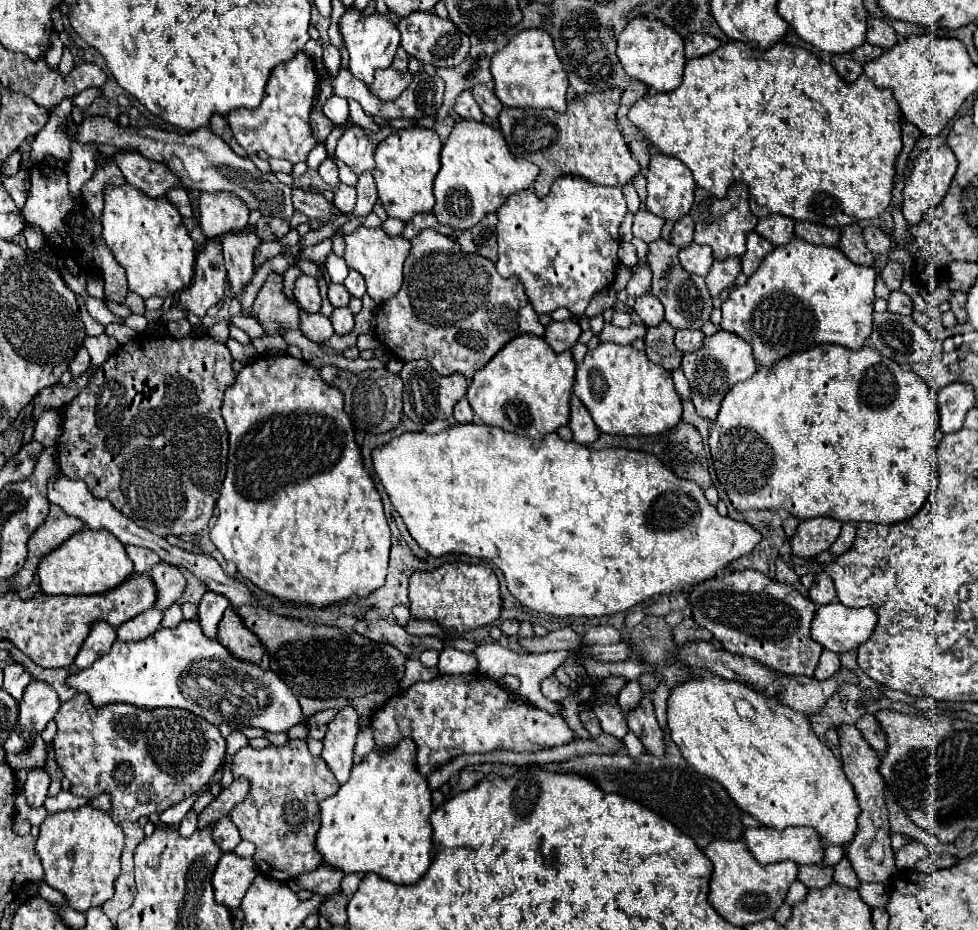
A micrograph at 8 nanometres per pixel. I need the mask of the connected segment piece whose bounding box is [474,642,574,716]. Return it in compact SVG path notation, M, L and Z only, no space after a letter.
M488 642L488 644L482 644L482 646L478 646L476 650L474 650L474 654L476 654L476 658L478 658L478 662L480 662L480 674L484 674L484 676L488 676L488 678L492 678L492 680L502 680L504 676L516 676L518 680L520 680L520 690L518 690L518 694L528 702L528 704L532 704L534 708L540 708L540 710L544 710L544 712L548 712L550 716L562 716L562 708L560 708L560 702L552 702L552 700L548 700L542 692L540 692L540 682L546 678L546 676L550 676L550 674L554 674L554 670L558 668L558 666L562 666L564 662L568 662L570 658L572 658L572 650L556 650L556 652L542 652L542 654L516 654L516 652L512 652L512 650L508 650L508 648L504 648L504 646L500 646L500 644L492 644L492 642Z

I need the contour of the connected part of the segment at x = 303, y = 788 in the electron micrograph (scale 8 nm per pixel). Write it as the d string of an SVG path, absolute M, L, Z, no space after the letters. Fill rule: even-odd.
M288 740L288 744L270 744L260 750L250 746L240 748L232 756L232 776L250 782L246 798L236 804L230 820L240 830L242 840L254 842L254 862L260 874L278 882L288 882L290 876L300 876L322 866L320 856L316 856L312 848L312 840L320 828L318 804L336 794L340 784L324 760L308 752L306 740Z

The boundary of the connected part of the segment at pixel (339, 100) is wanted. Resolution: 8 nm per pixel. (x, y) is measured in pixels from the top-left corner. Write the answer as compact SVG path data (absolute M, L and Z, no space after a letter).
M332 94L332 96L324 102L322 110L324 110L324 114L326 114L334 124L342 124L344 120L350 118L350 116L348 116L348 102L346 102L342 96L336 96L336 94Z

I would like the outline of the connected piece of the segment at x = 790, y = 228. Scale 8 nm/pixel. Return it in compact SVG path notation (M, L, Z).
M768 216L758 222L756 232L770 240L774 246L788 244L794 238L794 220L788 220L786 216Z

